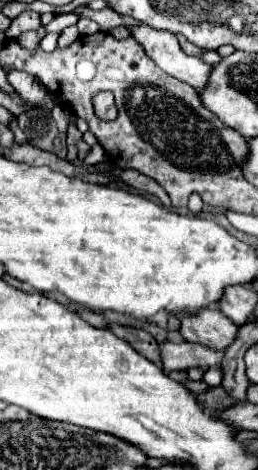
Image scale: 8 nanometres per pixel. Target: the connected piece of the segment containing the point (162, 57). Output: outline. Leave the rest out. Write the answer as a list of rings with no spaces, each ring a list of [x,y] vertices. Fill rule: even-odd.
[[[137,22],[135,26],[127,26],[127,28],[131,32],[131,38],[135,38],[143,46],[145,54],[159,68],[163,68],[167,74],[175,76],[177,80],[191,84],[197,92],[201,92],[205,88],[211,66],[201,62],[195,56],[183,54],[175,34],[171,34],[167,30],[155,30],[141,22]]]

